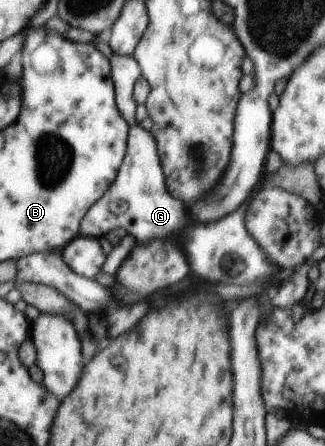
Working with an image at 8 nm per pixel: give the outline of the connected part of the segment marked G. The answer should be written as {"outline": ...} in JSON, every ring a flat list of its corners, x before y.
{"outline":[[137,124,129,128,127,154,117,179,103,199,91,207,83,218,81,235,101,240,111,230,123,228,128,235,135,236,139,244,149,244,153,240,173,240,183,246,187,260,199,278,237,286,249,286,251,282,257,284,265,280,277,283,282,269,270,259,266,250,247,229,247,214,253,196,255,193,233,214,201,226,201,222,189,214,185,204,173,198,169,192,154,133]]}

